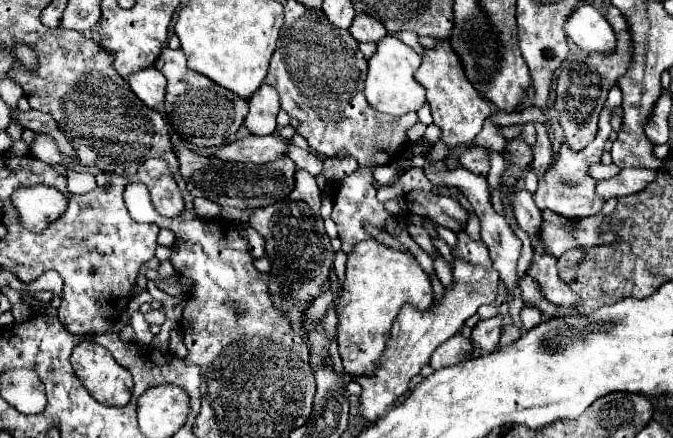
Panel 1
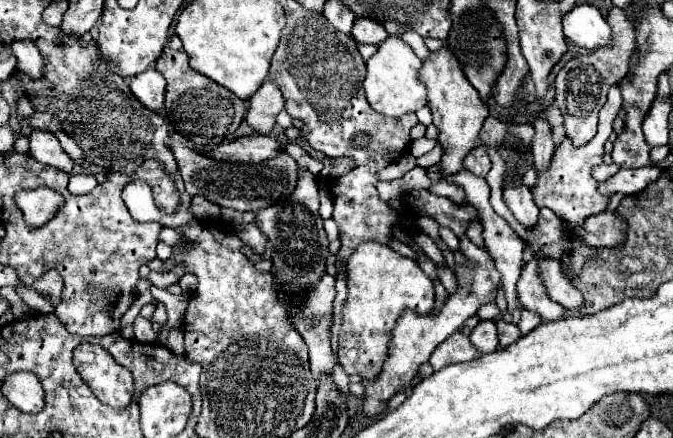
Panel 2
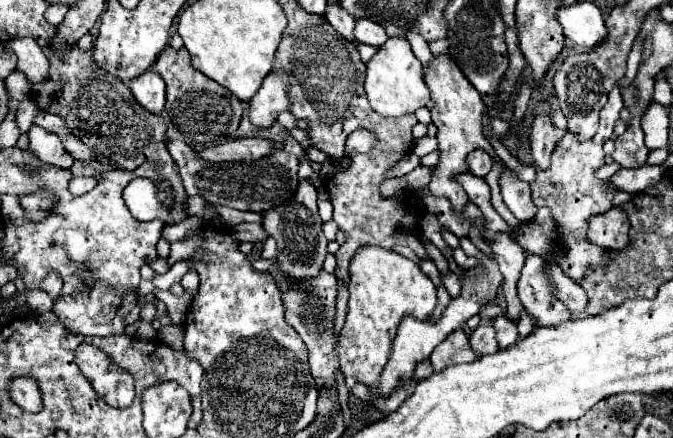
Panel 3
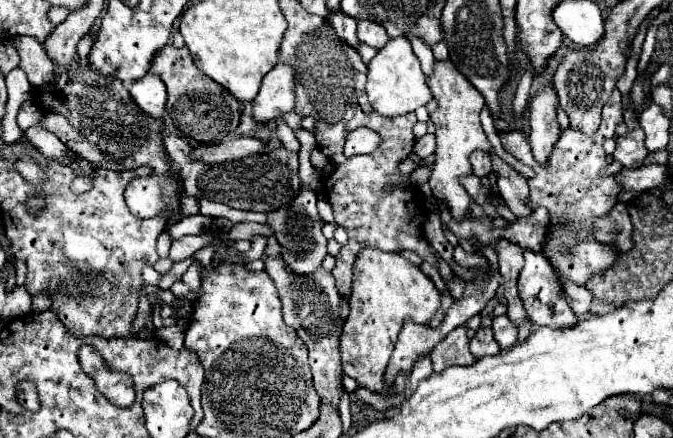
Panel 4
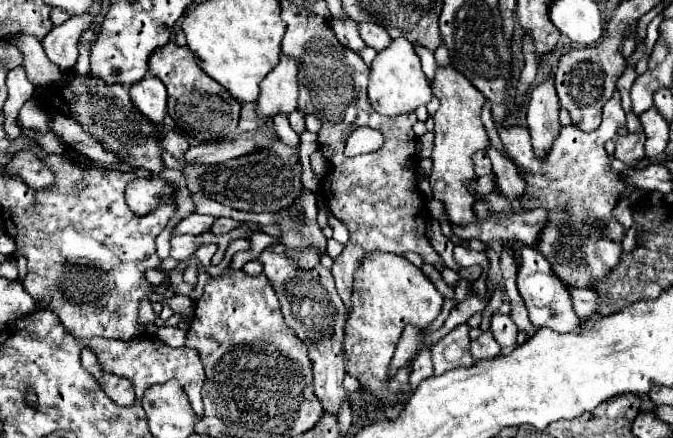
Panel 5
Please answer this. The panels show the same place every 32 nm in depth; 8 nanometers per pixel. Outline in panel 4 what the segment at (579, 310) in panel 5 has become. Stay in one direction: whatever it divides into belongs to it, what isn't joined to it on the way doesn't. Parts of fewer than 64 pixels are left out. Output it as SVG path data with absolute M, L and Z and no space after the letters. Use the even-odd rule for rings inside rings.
M560 278L560 284L562 284L564 294L570 300L570 308L574 310L574 314L578 314L578 316L588 314L590 312L590 306L592 306L592 292L588 292L582 286L576 286L574 282L562 280L562 278Z

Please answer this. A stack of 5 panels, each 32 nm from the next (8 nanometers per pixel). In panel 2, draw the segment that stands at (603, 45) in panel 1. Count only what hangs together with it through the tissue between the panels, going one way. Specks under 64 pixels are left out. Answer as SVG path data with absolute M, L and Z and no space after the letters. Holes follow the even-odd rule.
M592 4L574 6L562 16L562 26L566 38L580 48L596 50L600 46L608 46L612 40L610 26L606 24L600 10Z

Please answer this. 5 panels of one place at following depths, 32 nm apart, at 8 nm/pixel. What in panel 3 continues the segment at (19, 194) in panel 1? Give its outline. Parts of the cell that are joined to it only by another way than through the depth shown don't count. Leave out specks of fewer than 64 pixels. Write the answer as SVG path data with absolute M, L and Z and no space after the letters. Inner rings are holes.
M34 192L34 194L20 198L20 202L26 210L26 216L34 222L44 218L44 214L48 214L48 210L52 208L52 200L54 200L54 196L48 192Z

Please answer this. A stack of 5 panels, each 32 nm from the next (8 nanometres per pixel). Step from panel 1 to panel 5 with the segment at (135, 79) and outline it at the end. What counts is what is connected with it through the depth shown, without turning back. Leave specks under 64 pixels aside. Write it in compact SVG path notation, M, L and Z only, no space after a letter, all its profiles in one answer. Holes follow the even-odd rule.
M146 76L140 82L132 84L130 98L136 110L140 110L154 126L160 126L164 122L168 94L166 94L164 84L158 78Z

